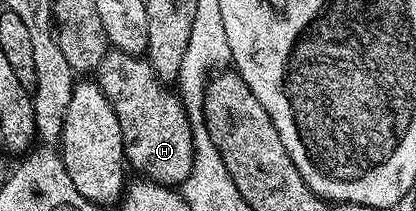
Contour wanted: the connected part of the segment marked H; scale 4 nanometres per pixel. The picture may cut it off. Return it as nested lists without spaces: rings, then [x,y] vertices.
[[[109,50],[102,61],[98,72],[98,82],[102,93],[110,101],[114,113],[118,117],[118,125],[122,125],[122,141],[124,157],[129,168],[137,171],[137,176],[145,180],[165,185],[183,184],[184,178],[192,168],[192,125],[188,120],[188,111],[179,94],[167,95],[165,84],[156,78],[154,69],[147,58],[139,55],[127,55],[121,51]]]

